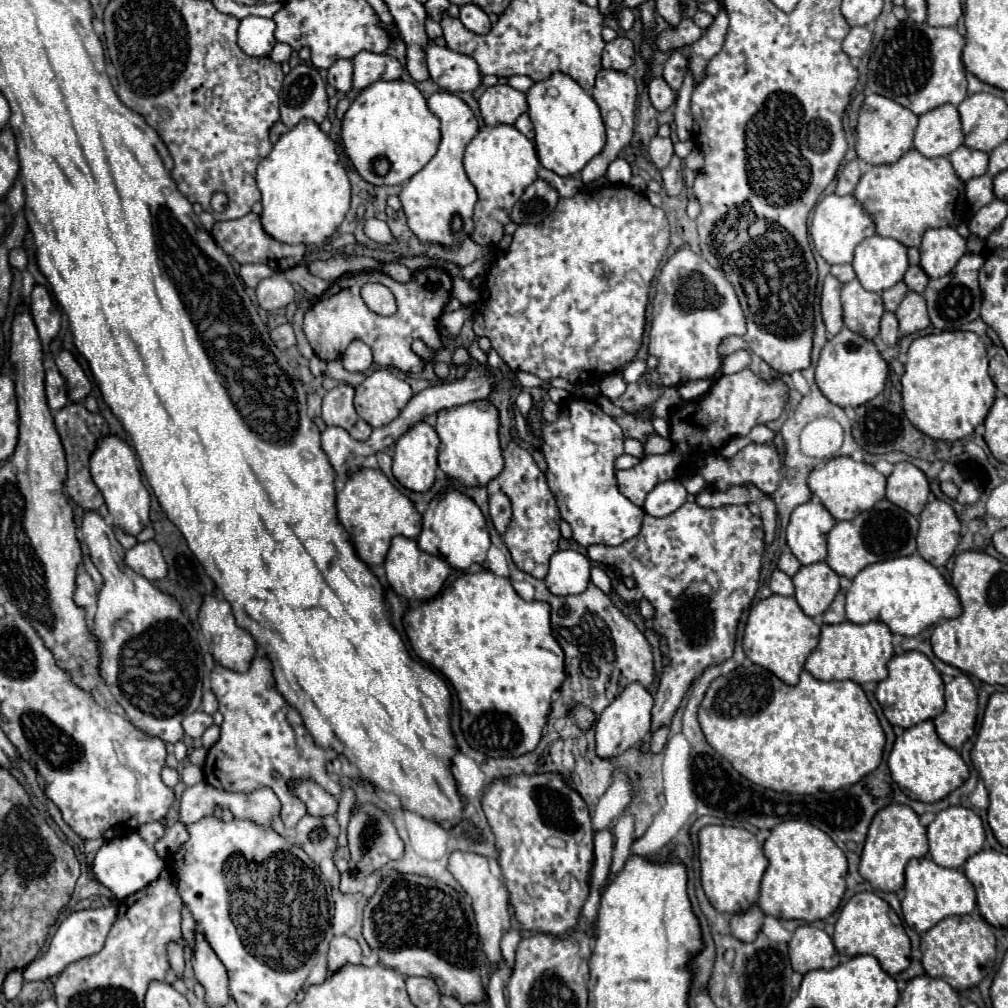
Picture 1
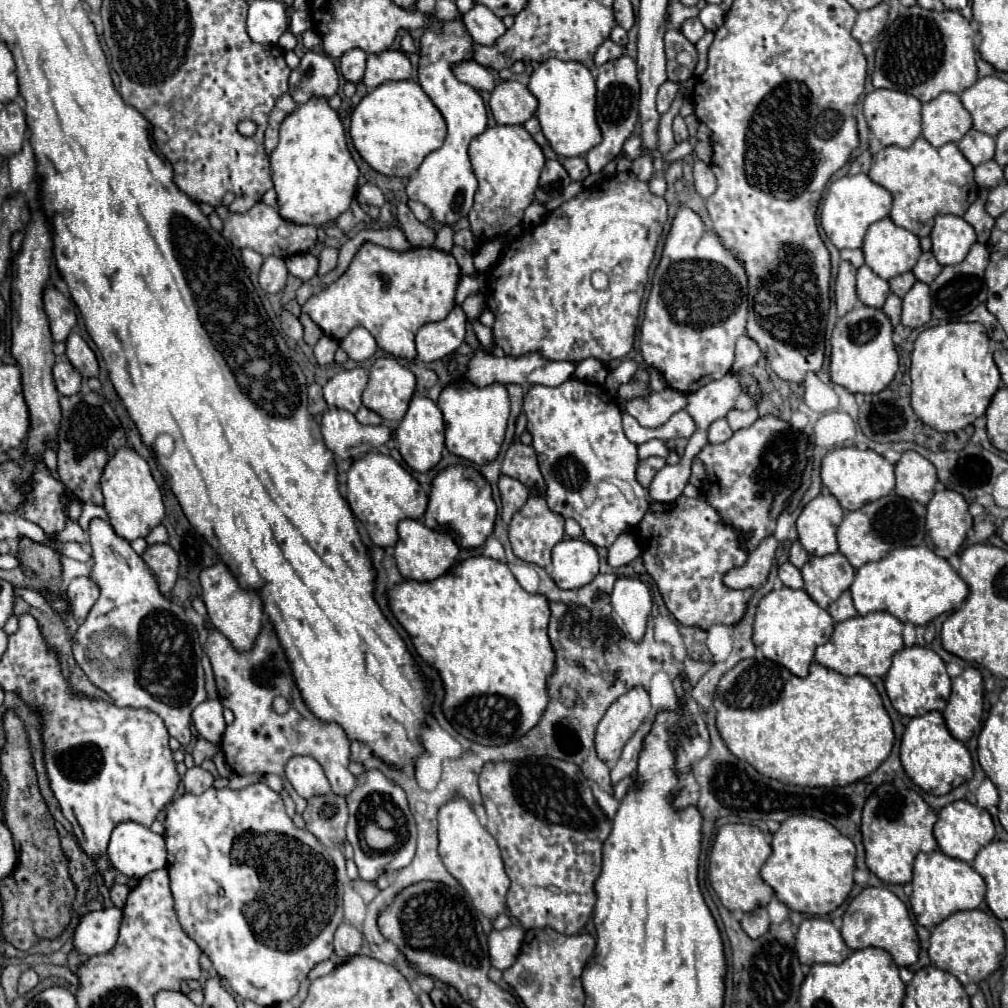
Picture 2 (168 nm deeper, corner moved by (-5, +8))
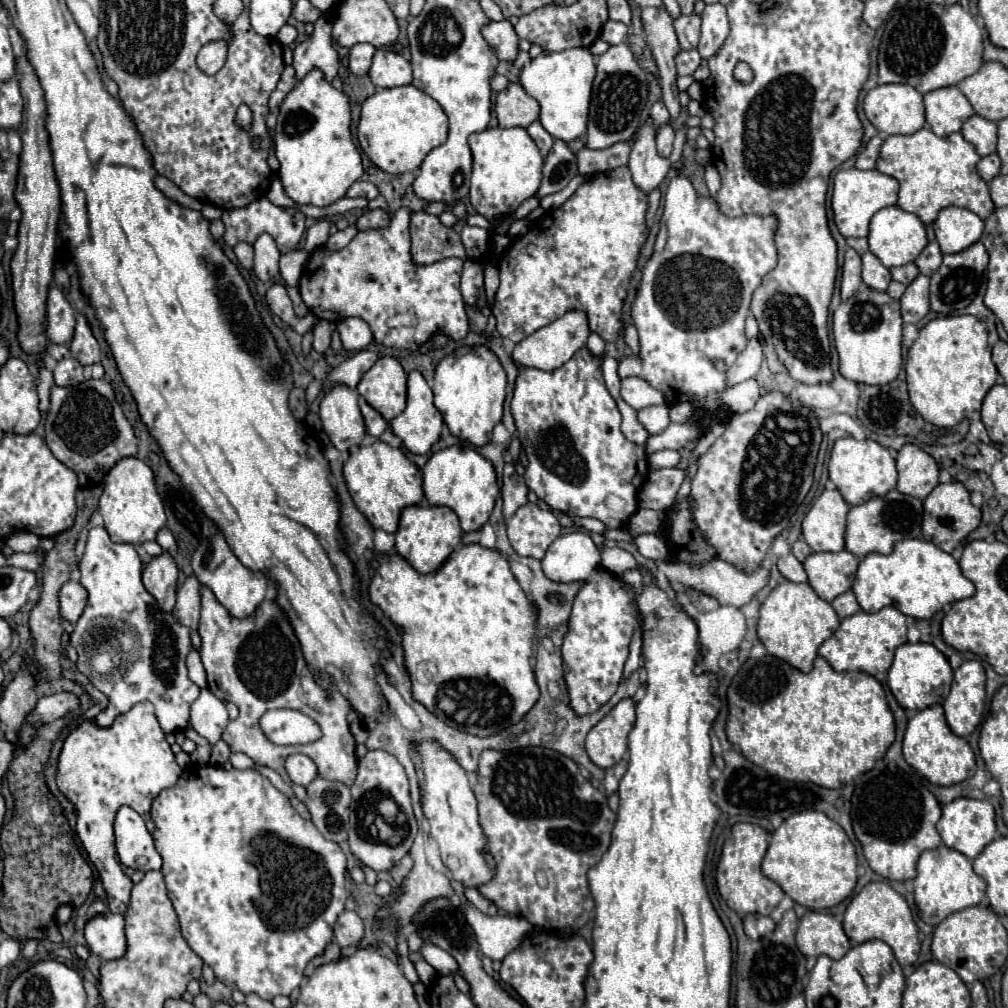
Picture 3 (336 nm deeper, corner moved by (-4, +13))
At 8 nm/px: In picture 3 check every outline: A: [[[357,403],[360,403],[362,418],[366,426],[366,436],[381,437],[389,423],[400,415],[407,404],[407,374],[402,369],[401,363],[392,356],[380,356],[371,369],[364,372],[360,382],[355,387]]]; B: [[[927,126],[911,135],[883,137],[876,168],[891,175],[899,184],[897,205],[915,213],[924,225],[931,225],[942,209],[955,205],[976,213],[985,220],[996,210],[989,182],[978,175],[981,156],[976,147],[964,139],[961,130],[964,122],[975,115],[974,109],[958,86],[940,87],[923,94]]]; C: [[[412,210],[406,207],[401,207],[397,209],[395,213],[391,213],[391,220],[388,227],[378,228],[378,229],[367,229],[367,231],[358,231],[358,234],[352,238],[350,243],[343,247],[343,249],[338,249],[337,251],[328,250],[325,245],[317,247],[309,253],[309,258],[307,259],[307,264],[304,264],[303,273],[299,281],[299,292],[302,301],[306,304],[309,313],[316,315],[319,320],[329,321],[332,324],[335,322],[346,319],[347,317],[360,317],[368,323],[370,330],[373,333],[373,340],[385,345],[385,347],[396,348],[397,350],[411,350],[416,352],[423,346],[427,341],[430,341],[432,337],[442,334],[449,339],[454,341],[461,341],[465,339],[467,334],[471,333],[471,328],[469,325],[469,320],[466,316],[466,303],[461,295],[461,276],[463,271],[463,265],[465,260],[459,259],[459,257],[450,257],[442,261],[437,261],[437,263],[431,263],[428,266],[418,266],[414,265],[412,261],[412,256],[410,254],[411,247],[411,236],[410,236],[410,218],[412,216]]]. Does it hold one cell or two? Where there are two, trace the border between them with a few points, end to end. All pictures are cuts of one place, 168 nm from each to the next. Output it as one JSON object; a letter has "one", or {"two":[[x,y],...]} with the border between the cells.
{"A":{"two":[[362,396],[375,410],[388,423]]},"B":{"two":[[926,127],[940,136],[951,132],[960,132]]},"C":"one"}

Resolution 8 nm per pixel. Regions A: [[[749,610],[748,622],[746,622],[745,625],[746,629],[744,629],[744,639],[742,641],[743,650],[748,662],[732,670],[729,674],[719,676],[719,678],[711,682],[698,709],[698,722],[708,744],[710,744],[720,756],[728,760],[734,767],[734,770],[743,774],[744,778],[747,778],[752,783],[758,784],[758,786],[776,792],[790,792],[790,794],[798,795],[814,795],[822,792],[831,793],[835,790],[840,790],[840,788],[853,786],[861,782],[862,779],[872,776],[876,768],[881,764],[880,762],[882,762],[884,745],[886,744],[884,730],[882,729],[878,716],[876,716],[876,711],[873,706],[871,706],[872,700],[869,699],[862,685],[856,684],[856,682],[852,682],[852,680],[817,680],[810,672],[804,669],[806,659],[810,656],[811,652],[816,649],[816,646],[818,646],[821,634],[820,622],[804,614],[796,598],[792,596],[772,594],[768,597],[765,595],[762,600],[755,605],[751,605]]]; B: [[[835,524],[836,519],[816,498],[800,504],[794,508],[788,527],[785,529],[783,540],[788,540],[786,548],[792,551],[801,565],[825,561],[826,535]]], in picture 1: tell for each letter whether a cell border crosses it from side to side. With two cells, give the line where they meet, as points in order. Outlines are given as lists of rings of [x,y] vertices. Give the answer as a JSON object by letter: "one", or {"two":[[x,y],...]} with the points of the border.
{"A":{"two":[[748,662],[761,665],[789,684],[794,684],[798,680],[803,668]]},"B":"one"}

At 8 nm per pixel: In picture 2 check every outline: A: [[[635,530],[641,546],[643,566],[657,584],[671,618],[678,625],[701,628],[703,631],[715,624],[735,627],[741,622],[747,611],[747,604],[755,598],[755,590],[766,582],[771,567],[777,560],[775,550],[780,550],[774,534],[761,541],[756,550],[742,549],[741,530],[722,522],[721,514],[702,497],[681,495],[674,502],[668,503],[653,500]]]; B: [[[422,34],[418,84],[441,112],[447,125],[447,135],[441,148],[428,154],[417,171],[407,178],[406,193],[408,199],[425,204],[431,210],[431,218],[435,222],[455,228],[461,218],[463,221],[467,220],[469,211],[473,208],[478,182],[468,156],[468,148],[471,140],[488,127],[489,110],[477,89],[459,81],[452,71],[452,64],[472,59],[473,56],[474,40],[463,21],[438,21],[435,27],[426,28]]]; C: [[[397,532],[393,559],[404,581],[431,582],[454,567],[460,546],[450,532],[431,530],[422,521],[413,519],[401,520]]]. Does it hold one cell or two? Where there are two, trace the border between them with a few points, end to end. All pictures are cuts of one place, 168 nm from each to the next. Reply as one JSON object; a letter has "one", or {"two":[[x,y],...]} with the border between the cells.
{"A":{"two":[[750,551],[744,564],[734,566],[721,580],[730,588],[754,590]]},"B":"one","C":"one"}

